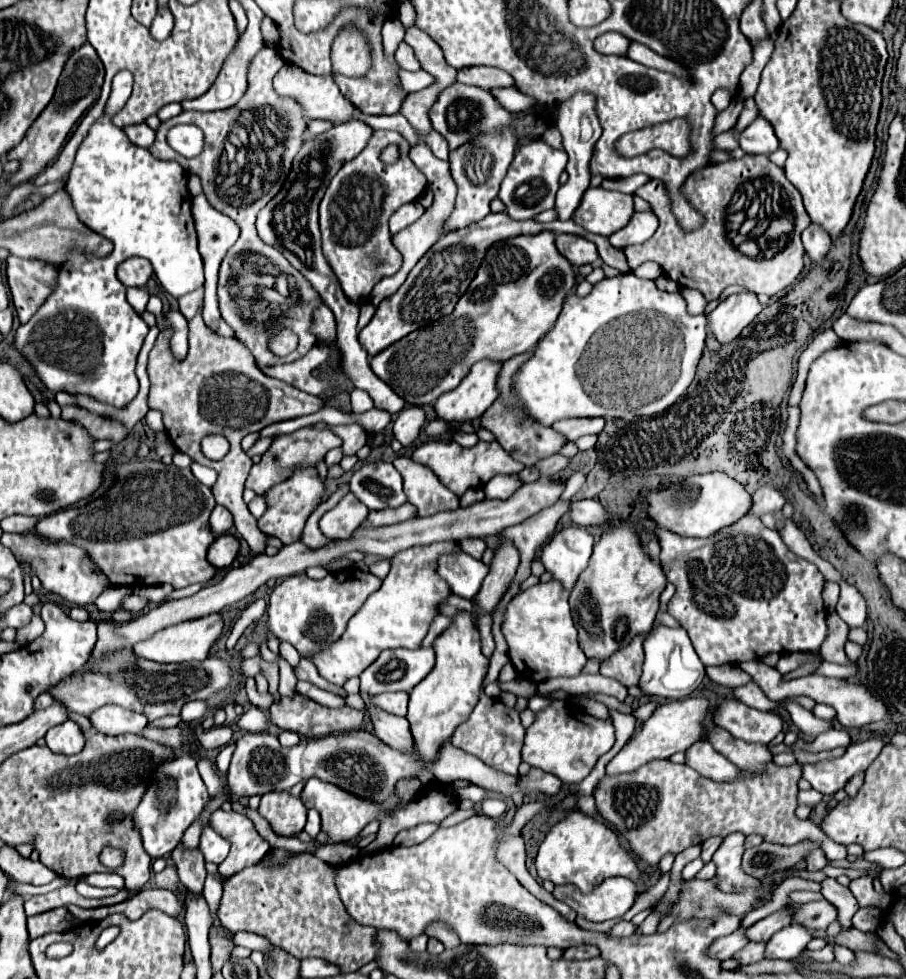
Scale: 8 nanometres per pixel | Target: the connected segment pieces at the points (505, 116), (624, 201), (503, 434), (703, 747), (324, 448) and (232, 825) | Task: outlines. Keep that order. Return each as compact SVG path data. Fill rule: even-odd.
M452 83L442 93L438 93L438 99L430 107L428 115L430 115L432 127L448 141L450 151L454 151L456 147L460 147L466 141L472 141L480 133L494 131L494 129L500 129L500 127L506 127L506 125L512 125L516 129L518 137L524 137L524 135L530 135L530 133L542 135L548 127L542 117L514 119L504 107L500 107L500 103L486 89L472 87L472 85L462 85L462 83Z
M588 187L572 219L590 233L609 237L630 221L632 213L632 195L606 191L602 187Z
M534 351L522 353L522 355L516 355L514 359L508 359L506 363L502 363L502 369L500 369L500 375L498 375L498 399L480 417L480 425L484 429L492 431L494 437L496 437L496 441L506 449L506 453L512 455L516 461L524 463L526 467L532 467L538 461L542 461L542 459L558 453L568 443L568 439L562 433L554 431L552 427L540 425L538 421L534 421L532 417L528 417L526 411L518 405L518 397L514 395L514 379L512 377L522 367L522 363L526 363L532 357L532 353Z
M704 739L686 749L684 763L712 781L734 781L738 777L738 767L714 751L714 747Z
M307 426L304 429L298 429L290 435L280 435L274 437L272 447L262 455L262 461L258 465L253 465L248 479L246 479L246 487L256 491L256 495L266 493L272 485L276 485L284 475L288 475L292 471L294 465L306 465L306 467L314 467L316 461L320 461L330 449L342 446L342 441L329 429L320 429L315 426Z
M218 809L210 817L210 825L230 841L230 853L218 865L222 873L238 873L250 865L256 865L270 851L268 841L258 835L254 823L246 815L236 811L226 813L224 809Z

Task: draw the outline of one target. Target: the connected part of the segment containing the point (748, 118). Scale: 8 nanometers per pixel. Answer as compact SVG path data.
M746 99L746 101L744 101L744 109L742 109L740 117L738 117L738 123L734 125L736 135L740 135L740 133L742 133L742 131L756 119L756 115L758 115L758 109L756 109L754 99Z

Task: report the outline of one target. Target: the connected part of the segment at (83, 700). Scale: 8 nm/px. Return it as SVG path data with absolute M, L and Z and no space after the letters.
M122 649L102 659L100 663L84 665L62 683L48 689L54 701L62 703L68 711L90 715L102 705L120 705L124 709L144 713L148 721L178 715L180 707L192 699L208 699L210 695L230 687L230 663L208 657L202 663L154 663L140 659L132 649Z

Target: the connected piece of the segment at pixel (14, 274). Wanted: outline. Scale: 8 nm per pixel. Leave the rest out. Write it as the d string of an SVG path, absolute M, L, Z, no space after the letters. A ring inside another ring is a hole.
M10 255L6 261L6 277L20 323L26 323L54 289L56 267L36 259L18 259Z

